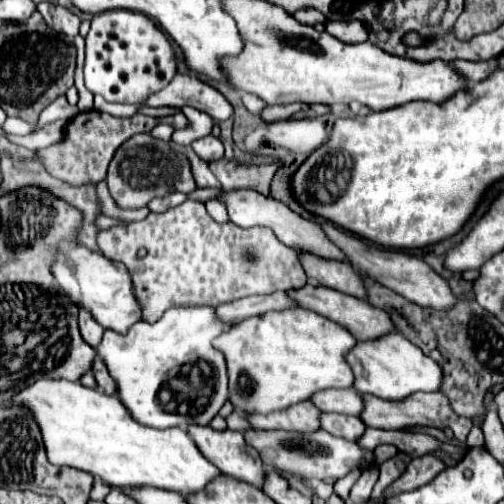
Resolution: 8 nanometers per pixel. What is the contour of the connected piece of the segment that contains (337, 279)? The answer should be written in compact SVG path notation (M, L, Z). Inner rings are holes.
M298 255L298 259L306 275L316 279L318 283L348 293L352 297L360 297L360 299L366 297L366 291L362 287L362 277L354 271L354 267L348 261L318 259L318 255Z

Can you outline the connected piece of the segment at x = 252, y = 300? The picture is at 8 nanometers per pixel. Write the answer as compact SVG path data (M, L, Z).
M278 291L278 293L272 293L272 295L252 295L252 297L244 297L244 299L226 303L226 305L218 305L216 307L216 315L222 321L236 323L236 321L242 321L246 317L260 315L264 311L286 309L286 307L292 307L292 305L294 303L288 299L288 295Z

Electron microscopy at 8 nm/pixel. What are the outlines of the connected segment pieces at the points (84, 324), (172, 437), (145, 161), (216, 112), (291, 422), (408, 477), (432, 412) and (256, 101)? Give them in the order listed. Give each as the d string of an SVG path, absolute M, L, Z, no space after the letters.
M80 311L80 317L78 317L78 329L80 329L80 335L82 339L90 345L90 347L98 347L100 339L102 339L102 333L104 333L104 327L98 325L94 319L90 319L90 313L88 311Z
M38 379L30 387L16 393L4 407L22 405L30 411L32 419L38 423L46 447L46 457L52 465L66 465L80 471L86 471L112 487L158 487L168 491L178 491L182 495L196 493L206 487L216 475L220 475L218 467L214 467L204 455L198 451L196 443L188 437L186 429L170 427L170 429L152 429L144 427L130 419L126 407L120 403L116 395L106 395L98 389L84 387L82 383L74 383L68 379Z
M138 133L118 147L118 151L114 153L114 159L110 161L106 181L114 201L126 209L146 207L150 199L170 195L174 191L192 193L196 189L196 183L190 171L190 161L186 159L186 155L178 151L176 145L156 139L150 133Z
M180 73L170 81L168 87L164 87L162 91L150 95L146 105L148 107L162 107L162 105L182 107L182 105L190 105L198 111L204 111L214 119L211 133L215 137L220 135L218 121L226 121L234 113L232 105L214 87L202 83L196 75L180 75Z
M296 403L294 407L288 407L286 411L274 411L270 415L244 415L246 421L254 429L286 429L286 431L316 431L320 427L318 423L320 411L310 403Z
M422 455L422 457L418 457L418 459L412 459L412 461L408 463L406 471L404 471L394 483L390 483L390 485L384 489L382 497L386 499L386 491L412 491L412 489L418 489L418 487L426 485L430 479L434 479L442 469L446 469L446 465L444 465L440 459L432 457L432 455Z
M418 393L418 395L410 395L410 399L402 399L402 403L390 403L388 399L374 399L374 395L362 395L362 399L366 399L366 411L362 411L360 419L368 427L378 427L378 429L402 429L408 425L428 425L440 429L452 427L460 447L472 429L472 423L466 417L454 415L448 399L442 393L430 393L430 395Z
M249 93L242 97L242 102L248 111L254 115L259 115L266 107L266 103L262 99Z

